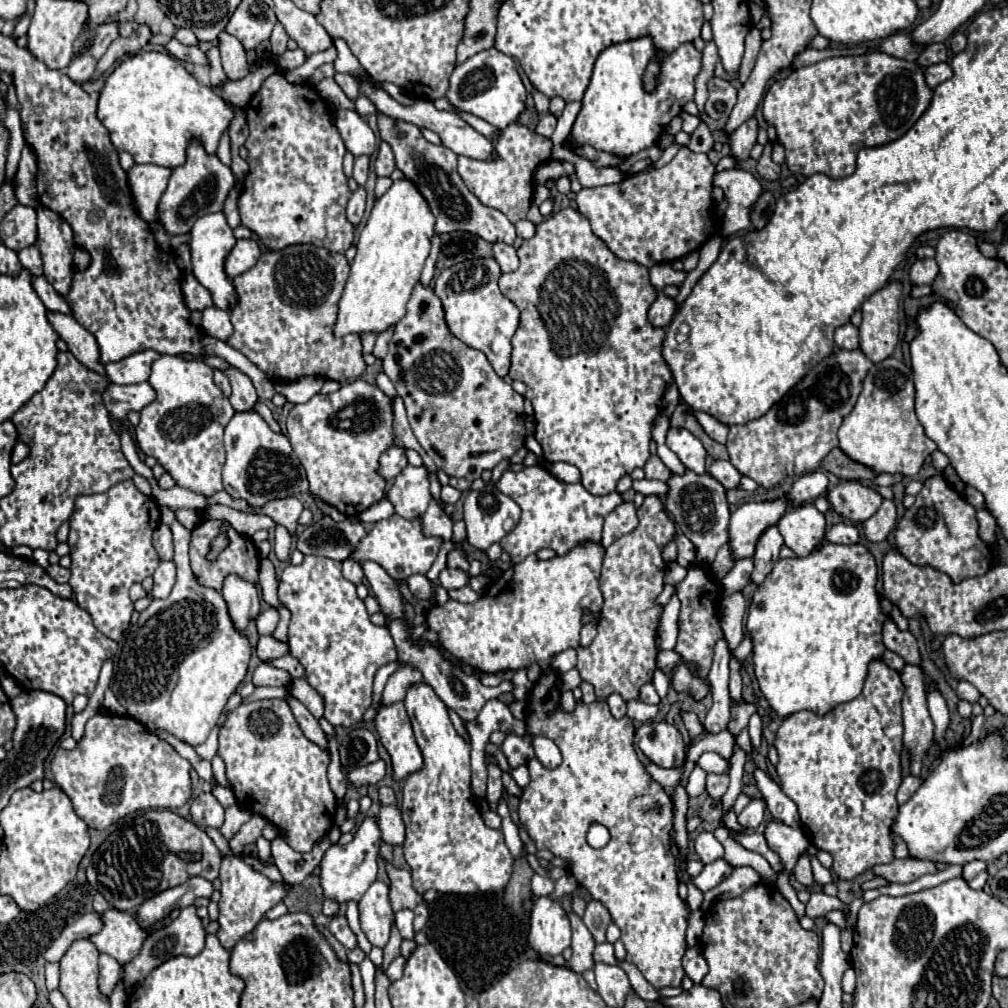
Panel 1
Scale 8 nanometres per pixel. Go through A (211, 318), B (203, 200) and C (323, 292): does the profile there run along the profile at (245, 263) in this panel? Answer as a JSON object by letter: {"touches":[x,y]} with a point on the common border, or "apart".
{"A":"apart","B":"apart","C":{"touches":[248,269]}}

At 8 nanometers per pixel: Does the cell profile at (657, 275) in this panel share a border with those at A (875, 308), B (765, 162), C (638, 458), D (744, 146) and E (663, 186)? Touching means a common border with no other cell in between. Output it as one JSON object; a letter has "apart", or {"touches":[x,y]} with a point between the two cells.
{"A":"apart","B":"apart","C":{"touches":[650,281]},"D":"apart","E":{"touches":[660,262]}}

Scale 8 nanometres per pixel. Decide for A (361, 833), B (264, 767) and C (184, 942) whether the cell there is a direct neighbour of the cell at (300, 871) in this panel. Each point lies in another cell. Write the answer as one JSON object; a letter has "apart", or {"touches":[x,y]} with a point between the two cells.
{"A":{"touches":[324,854]},"B":{"touches":[299,850]},"C":"apart"}

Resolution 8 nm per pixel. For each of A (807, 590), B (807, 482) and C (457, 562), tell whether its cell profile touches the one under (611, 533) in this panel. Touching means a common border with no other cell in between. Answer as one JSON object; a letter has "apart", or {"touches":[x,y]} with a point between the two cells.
{"A":"apart","B":"apart","C":"apart"}

